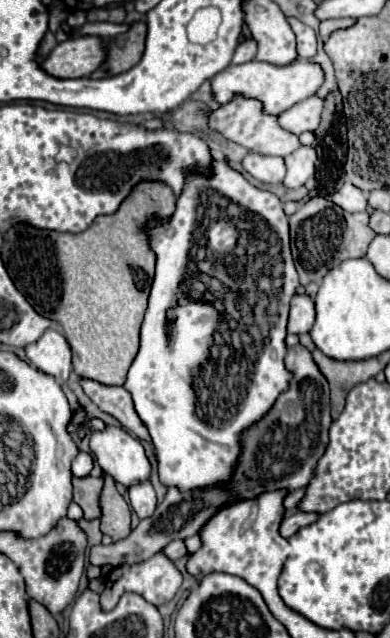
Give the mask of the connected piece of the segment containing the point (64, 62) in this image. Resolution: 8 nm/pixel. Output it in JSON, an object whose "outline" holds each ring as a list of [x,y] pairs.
{"outline":[[[69,37],[59,43],[41,63],[41,69],[57,79],[89,77],[105,59],[101,37]]]}

